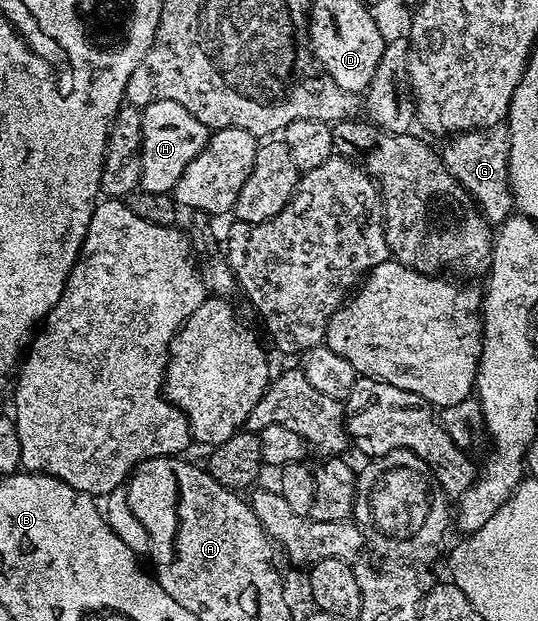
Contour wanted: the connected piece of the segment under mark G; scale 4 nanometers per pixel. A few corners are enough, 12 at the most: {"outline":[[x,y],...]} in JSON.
{"outline":[[509,135],[448,139],[445,167],[490,223],[514,213]]}

